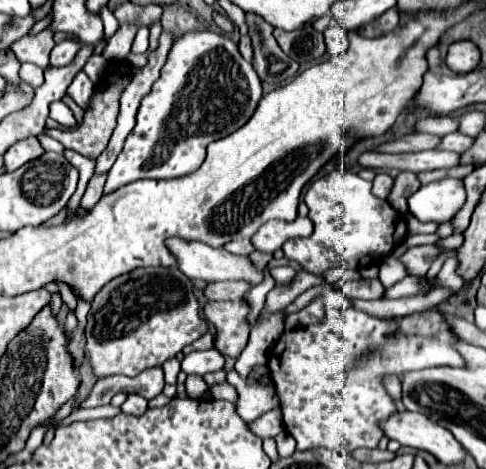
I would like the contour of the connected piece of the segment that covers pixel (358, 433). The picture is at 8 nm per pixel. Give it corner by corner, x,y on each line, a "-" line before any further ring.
356,308
328,310
322,324
286,330
274,346
274,358
268,360
268,370
276,386
286,432
296,440
298,450
326,448
338,452
352,452
356,448
376,448
384,438
380,420
390,418
396,412
394,398
384,388
384,378
394,374
402,378
404,372
420,370
428,366
458,366
466,362
454,348
460,338
446,322
446,314
440,308
428,308
402,318
376,318

